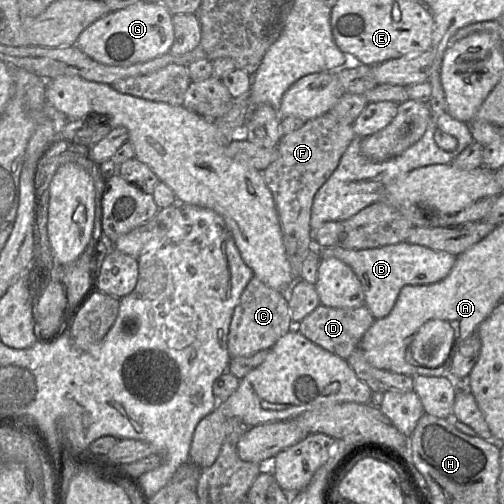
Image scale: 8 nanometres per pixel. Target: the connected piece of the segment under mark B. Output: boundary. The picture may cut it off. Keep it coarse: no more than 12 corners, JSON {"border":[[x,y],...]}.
{"border":[[407,241],[325,248],[355,272],[374,319],[402,287],[441,281],[457,259]]}

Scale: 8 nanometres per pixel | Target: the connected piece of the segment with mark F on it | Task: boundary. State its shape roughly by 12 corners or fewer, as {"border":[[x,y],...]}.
{"border":[[332,113],[281,137],[262,172],[294,281],[314,196],[356,134]]}

